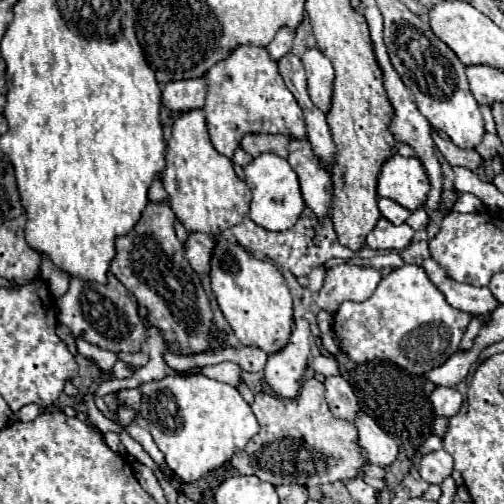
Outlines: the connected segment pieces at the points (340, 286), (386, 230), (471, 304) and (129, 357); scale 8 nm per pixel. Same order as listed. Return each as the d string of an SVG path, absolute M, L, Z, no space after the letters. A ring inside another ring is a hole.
M342 263L328 269L324 285L316 297L316 305L334 315L342 301L368 299L382 279L382 271L376 267L362 267Z
M380 217L372 233L366 235L366 245L372 249L402 249L406 247L414 237L414 231L402 223L402 225L392 225L388 219Z
M428 257L424 259L422 267L426 269L428 277L434 281L434 285L446 295L448 303L460 311L472 313L472 315L482 315L494 311L500 303L496 303L496 297L490 293L488 287L472 287L454 281L436 259Z
M144 350L134 354L123 352L118 352L116 354L119 360L123 360L131 364L136 369L146 365L149 361L149 355Z

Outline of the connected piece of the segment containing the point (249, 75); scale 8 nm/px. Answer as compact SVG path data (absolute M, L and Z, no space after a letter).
M238 47L234 49L224 61L216 63L208 73L206 73L206 105L204 105L204 115L206 115L206 127L210 141L214 149L226 157L234 155L234 149L240 145L242 137L248 133L282 133L290 137L304 137L306 135L306 123L304 115L300 111L300 105L296 103L294 95L284 87L284 79L280 77L278 65L268 57L264 47Z

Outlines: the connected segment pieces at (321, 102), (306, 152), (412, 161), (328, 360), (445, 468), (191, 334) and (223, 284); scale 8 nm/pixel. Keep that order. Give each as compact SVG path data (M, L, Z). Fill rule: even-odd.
M308 49L302 55L302 63L306 69L306 83L308 95L312 103L328 113L330 97L332 97L332 81L334 81L334 67L332 63L320 53L320 49Z
M306 137L292 139L288 151L288 163L300 179L302 197L306 205L314 211L318 219L326 217L332 203L332 181L328 169L324 167L324 163L320 163L318 155L312 151L312 145Z
M392 155L378 177L378 197L388 197L408 211L416 211L426 203L430 191L428 175L418 157Z
M320 355L320 357L316 357L316 359L310 363L310 367L312 367L316 373L322 373L324 377L340 375L340 371L338 371L338 361L332 359L332 357L324 357L324 355Z
M432 451L420 461L420 475L428 483L442 483L452 473L452 455L446 451Z
M150 201L134 229L116 241L116 259L110 273L116 275L150 313L146 325L156 325L172 353L200 353L208 349L212 311L200 277L184 259L184 247L174 231L176 215L168 201Z
M216 239L210 281L218 305L242 345L258 347L266 355L274 355L280 351L280 347L284 347L284 343L288 343L288 335L292 333L294 323L292 297L282 273L272 263L252 257L240 245Z

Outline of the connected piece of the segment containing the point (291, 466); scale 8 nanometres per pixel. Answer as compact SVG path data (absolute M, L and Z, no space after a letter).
M308 379L300 387L300 395L294 401L274 397L270 393L258 393L252 411L260 423L260 431L250 439L250 443L238 451L232 461L226 465L230 471L238 471L242 475L256 475L262 481L268 481L272 485L282 483L298 483L304 487L312 485L324 485L332 481L348 481L360 475L360 467L368 463L366 453L358 445L358 433L352 423L336 419L324 399L324 385L318 379Z

